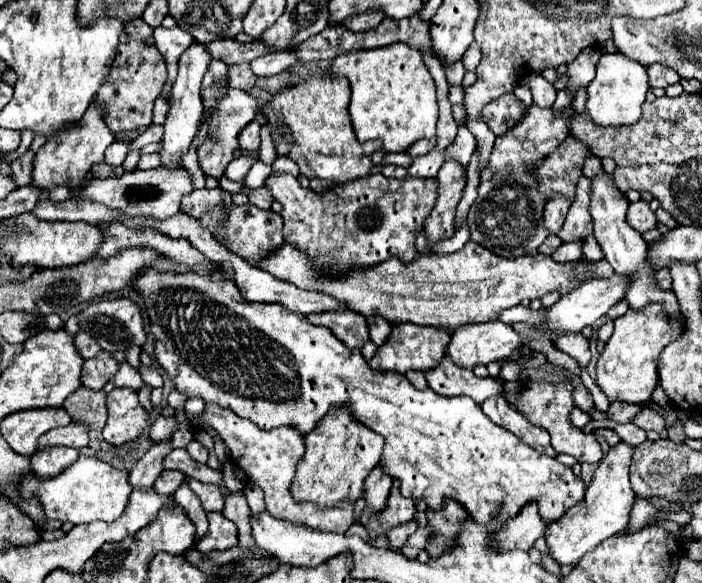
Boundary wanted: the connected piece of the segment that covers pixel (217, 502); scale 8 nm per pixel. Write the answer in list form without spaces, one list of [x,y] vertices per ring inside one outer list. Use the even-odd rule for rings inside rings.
[[[189,480],[191,490],[199,496],[205,512],[213,512],[213,510],[221,510],[223,508],[223,494],[221,488],[215,484],[203,484],[199,480]]]

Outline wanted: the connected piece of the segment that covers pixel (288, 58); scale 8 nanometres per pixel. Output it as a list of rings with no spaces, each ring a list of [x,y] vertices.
[[[273,52],[273,54],[265,54],[257,60],[251,62],[251,70],[255,76],[273,76],[283,72],[285,68],[289,68],[291,64],[295,64],[297,58],[293,56],[293,52]]]

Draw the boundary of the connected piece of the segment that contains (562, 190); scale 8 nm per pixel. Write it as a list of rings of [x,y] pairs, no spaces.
[[[567,136],[565,142],[557,148],[557,152],[547,156],[539,164],[539,172],[535,174],[539,190],[547,198],[551,198],[551,194],[563,194],[569,200],[573,200],[575,184],[583,176],[581,168],[587,156],[589,156],[587,144],[573,136]]]

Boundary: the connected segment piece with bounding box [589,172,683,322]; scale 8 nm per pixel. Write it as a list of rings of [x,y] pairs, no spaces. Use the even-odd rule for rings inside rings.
[[[601,174],[601,176],[595,176],[591,178],[591,204],[589,204],[589,214],[593,218],[593,234],[603,250],[604,258],[614,268],[615,273],[623,276],[627,276],[630,280],[630,288],[627,292],[627,302],[631,308],[643,308],[651,302],[661,302],[665,312],[673,318],[673,320],[681,320],[681,312],[679,312],[679,302],[675,298],[675,294],[669,290],[669,292],[663,292],[657,288],[657,282],[653,280],[653,274],[651,270],[647,268],[647,242],[641,238],[641,234],[637,230],[633,230],[627,220],[625,220],[625,212],[627,212],[627,198],[625,194],[615,186],[615,180],[613,176],[609,174]]]

